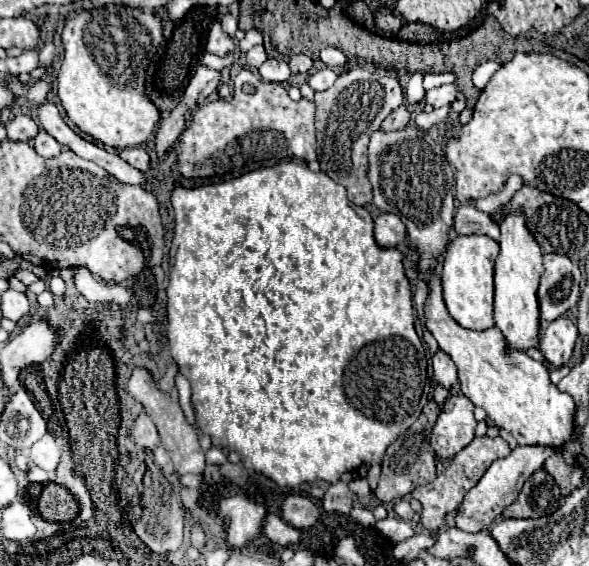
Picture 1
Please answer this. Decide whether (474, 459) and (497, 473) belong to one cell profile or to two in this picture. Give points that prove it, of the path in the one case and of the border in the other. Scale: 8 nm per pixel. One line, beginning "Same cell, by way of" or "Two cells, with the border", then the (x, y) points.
Two cells, with the border (452, 515), (455, 511), (458, 511), (466, 492), (478, 483), (478, 480), (484, 476), (486, 470), (496, 460), (509, 456), (511, 450)

